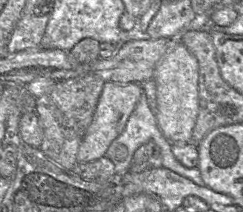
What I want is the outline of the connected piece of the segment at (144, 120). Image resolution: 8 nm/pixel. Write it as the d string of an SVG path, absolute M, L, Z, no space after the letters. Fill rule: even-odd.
M142 92L140 99L131 113L123 132L110 144L105 157L110 159L115 166L116 174L125 174L129 171L135 151L143 144L153 141L160 149L162 167L186 177L199 186L205 186L198 167L187 168L182 165L172 152L172 144L160 131L155 114L151 111L147 97ZM124 145L128 155L123 161L118 161L115 151L118 146Z

